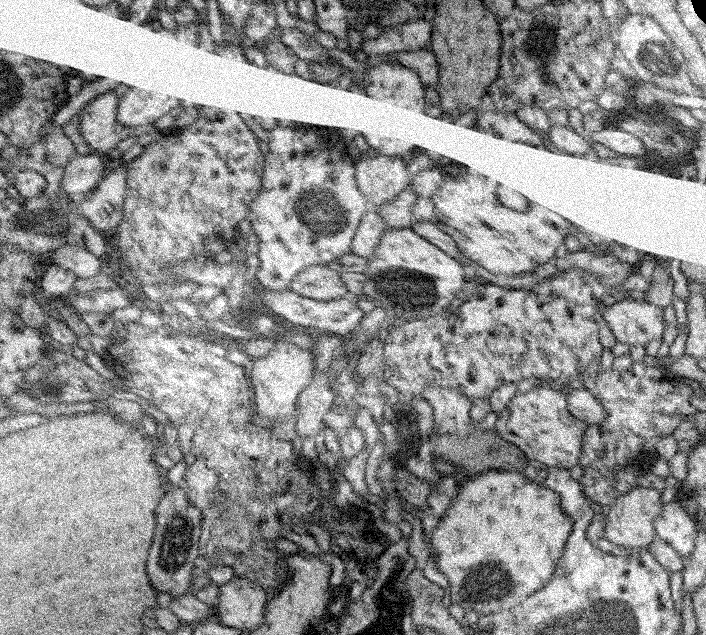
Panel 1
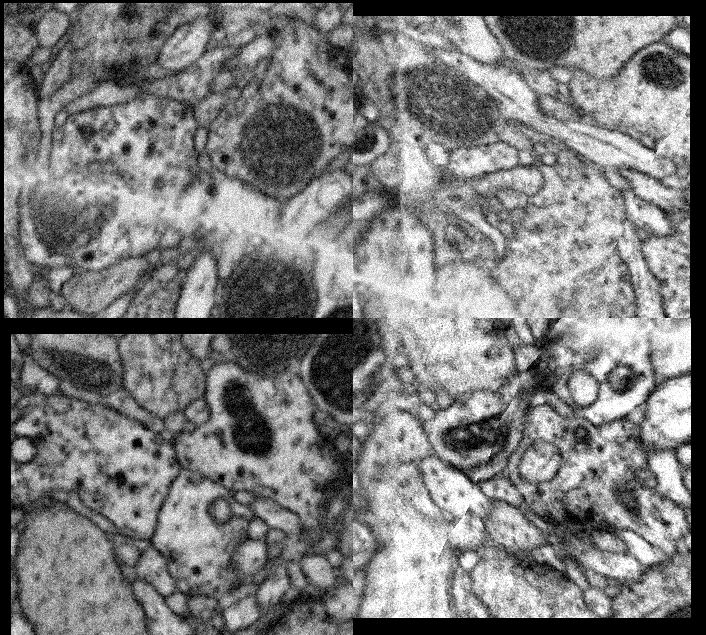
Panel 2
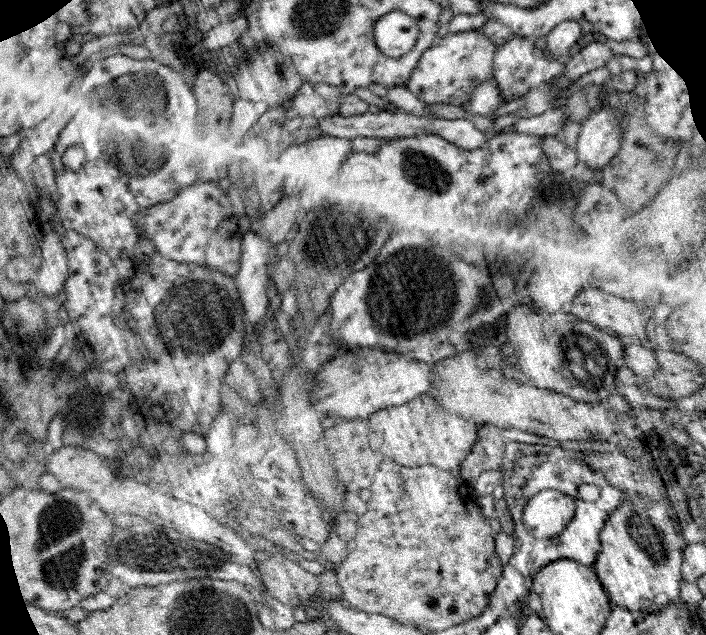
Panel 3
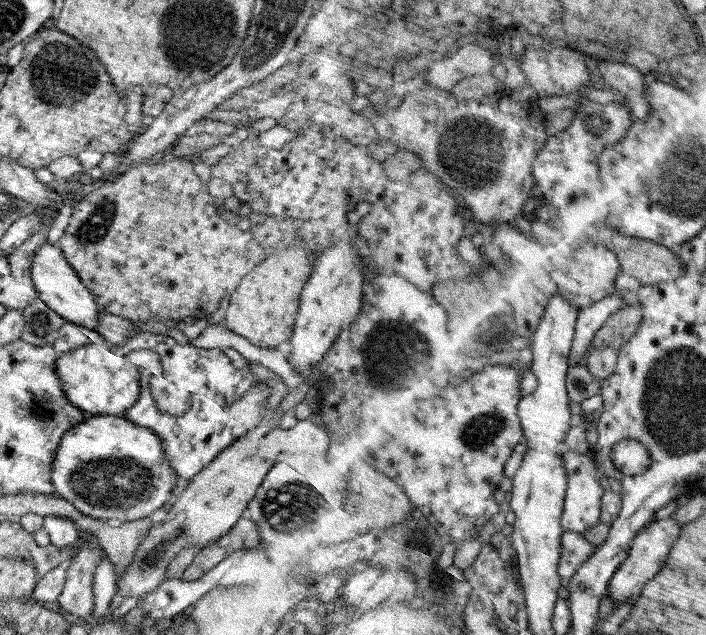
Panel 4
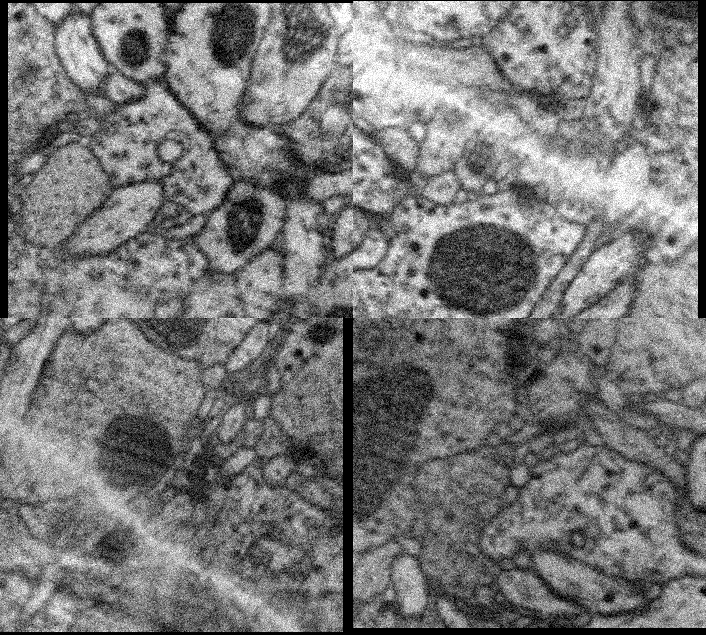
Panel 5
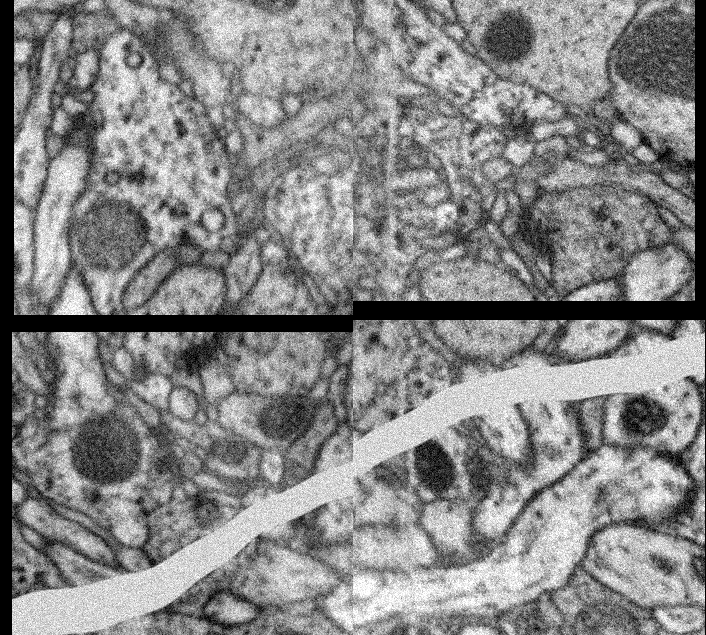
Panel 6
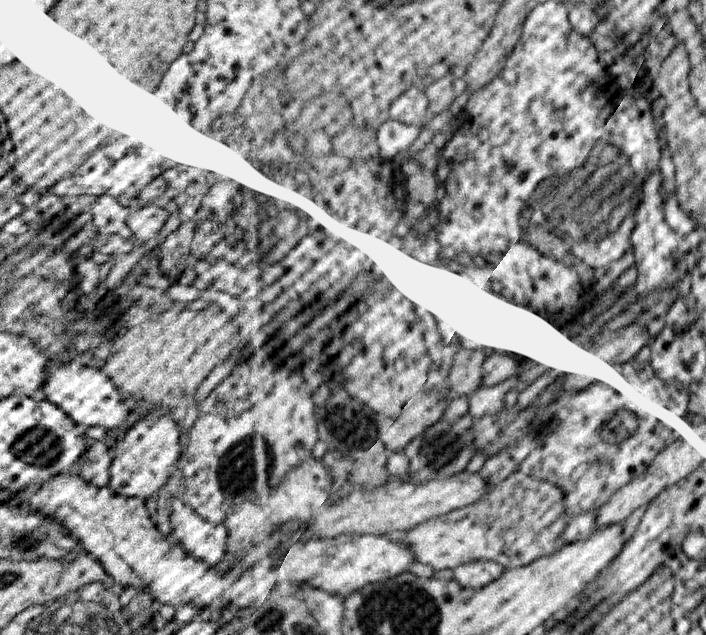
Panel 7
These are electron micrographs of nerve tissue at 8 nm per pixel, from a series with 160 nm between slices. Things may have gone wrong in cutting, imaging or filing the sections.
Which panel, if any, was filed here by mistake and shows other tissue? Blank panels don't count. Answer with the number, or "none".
1

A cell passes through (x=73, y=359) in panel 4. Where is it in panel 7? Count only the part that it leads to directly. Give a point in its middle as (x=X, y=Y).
(x=14, y=444)

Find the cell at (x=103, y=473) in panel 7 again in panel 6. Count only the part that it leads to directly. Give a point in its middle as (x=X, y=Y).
(x=590, y=410)

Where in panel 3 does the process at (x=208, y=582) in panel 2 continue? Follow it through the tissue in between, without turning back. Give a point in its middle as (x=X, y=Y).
(x=446, y=70)

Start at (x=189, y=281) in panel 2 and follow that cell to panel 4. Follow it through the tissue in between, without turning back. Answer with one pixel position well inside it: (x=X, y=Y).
(x=540, y=491)

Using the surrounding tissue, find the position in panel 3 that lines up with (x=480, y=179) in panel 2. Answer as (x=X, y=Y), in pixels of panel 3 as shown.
(x=310, y=499)

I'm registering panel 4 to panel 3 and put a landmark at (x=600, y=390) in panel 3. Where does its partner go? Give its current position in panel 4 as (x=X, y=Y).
(x=258, y=496)

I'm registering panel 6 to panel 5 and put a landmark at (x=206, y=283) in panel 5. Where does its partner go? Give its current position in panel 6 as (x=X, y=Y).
(x=415, y=492)

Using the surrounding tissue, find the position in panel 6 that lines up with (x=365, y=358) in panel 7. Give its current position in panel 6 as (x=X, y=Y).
(x=298, y=349)

